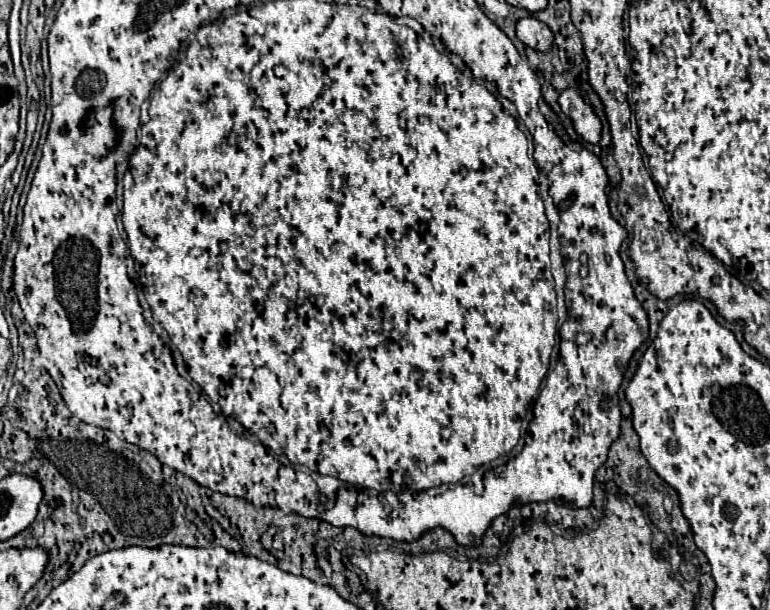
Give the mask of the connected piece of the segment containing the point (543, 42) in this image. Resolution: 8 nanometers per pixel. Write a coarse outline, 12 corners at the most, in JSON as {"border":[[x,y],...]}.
{"border":[[534,17],[520,19],[516,37],[536,49],[552,47],[552,31]]}

